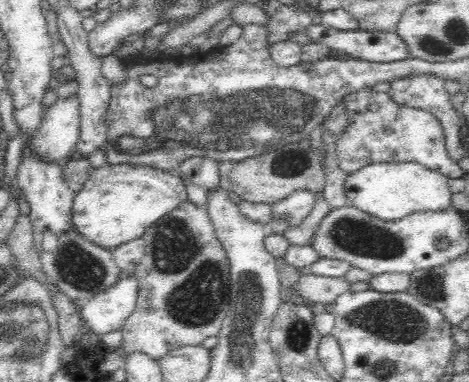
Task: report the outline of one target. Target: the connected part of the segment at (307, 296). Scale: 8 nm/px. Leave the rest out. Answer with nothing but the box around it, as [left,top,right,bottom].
[292,274,350,303]

